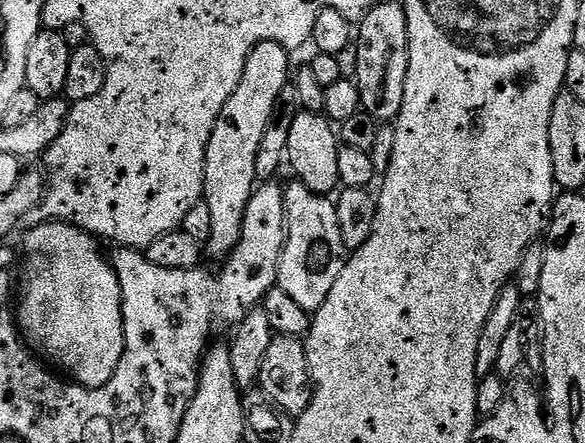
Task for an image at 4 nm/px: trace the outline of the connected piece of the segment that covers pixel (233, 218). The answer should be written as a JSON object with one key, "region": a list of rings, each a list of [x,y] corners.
{"region":[[[273,40],[258,42],[247,54],[243,66],[243,78],[235,86],[235,94],[227,98],[215,130],[207,142],[205,155],[205,195],[203,199],[211,209],[211,234],[204,241],[203,252],[216,262],[224,262],[233,252],[243,232],[243,214],[247,214],[247,202],[258,183],[255,174],[255,154],[259,154],[259,142],[263,142],[263,133],[267,131],[267,122],[271,122],[271,110],[275,110],[275,98],[290,83],[289,56],[284,44]]]}

